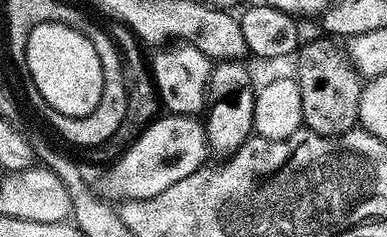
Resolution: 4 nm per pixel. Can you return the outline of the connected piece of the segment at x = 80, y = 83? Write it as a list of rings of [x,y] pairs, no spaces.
[[[51,20],[35,25],[26,42],[25,64],[26,72],[32,75],[31,87],[36,88],[42,98],[53,110],[62,117],[85,117],[96,109],[102,98],[102,62],[94,46],[79,30],[70,25],[62,25]]]

